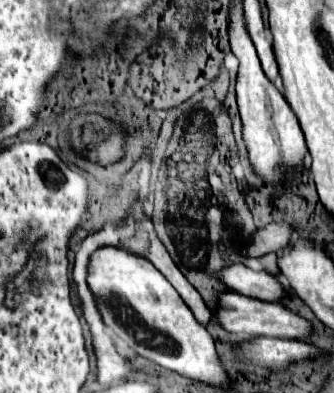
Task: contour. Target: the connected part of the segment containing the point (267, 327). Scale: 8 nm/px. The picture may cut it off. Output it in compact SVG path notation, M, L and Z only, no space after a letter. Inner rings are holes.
M223 293L223 297L219 297L217 319L223 329L237 333L241 337L263 335L263 337L279 337L279 339L309 339L313 335L311 321L299 317L297 313L289 311L281 303L267 303L239 293Z

